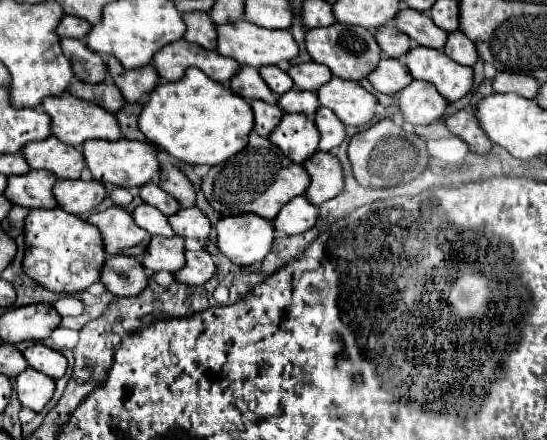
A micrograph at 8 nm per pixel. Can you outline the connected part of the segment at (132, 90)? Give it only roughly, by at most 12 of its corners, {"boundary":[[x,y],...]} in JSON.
{"boundary":[[102,56],[126,102],[144,102],[160,84],[154,66],[128,70]]}

